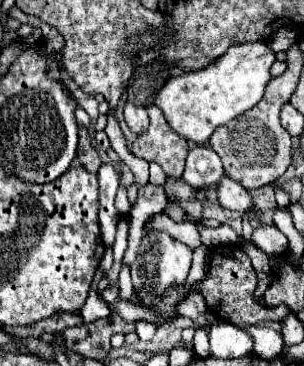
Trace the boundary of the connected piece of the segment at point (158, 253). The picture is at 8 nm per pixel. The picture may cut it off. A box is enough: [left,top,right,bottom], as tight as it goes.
[131,230,193,306]

